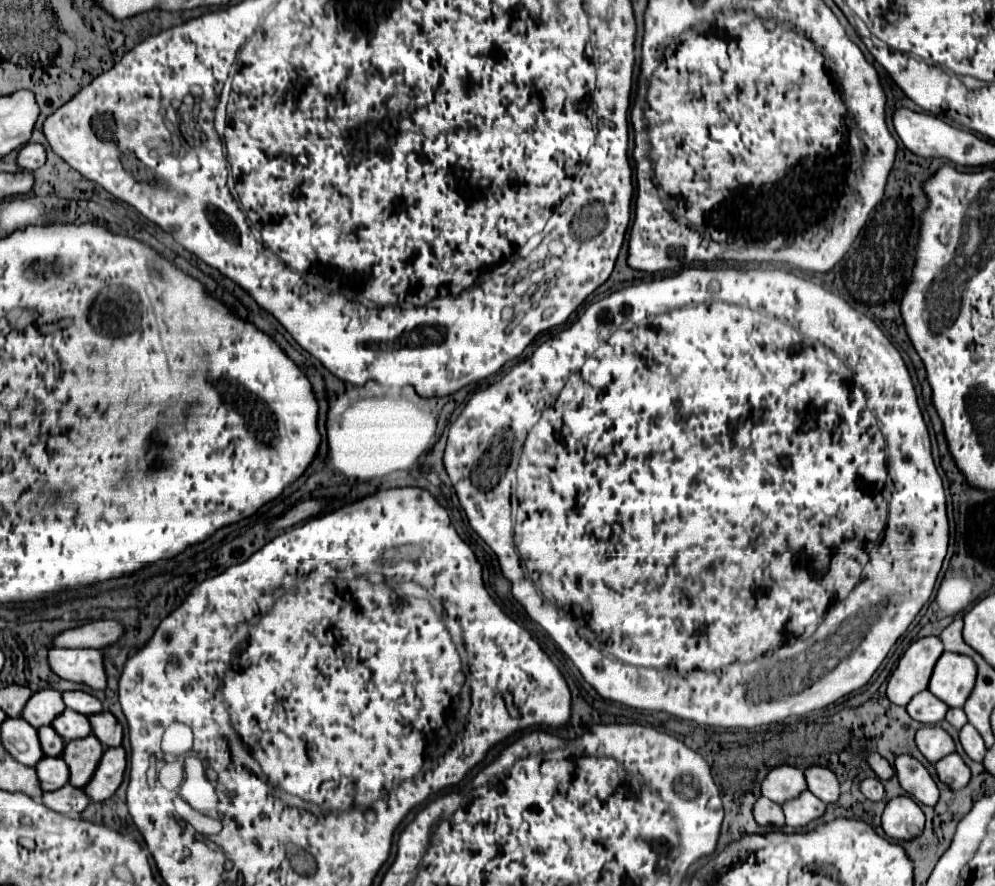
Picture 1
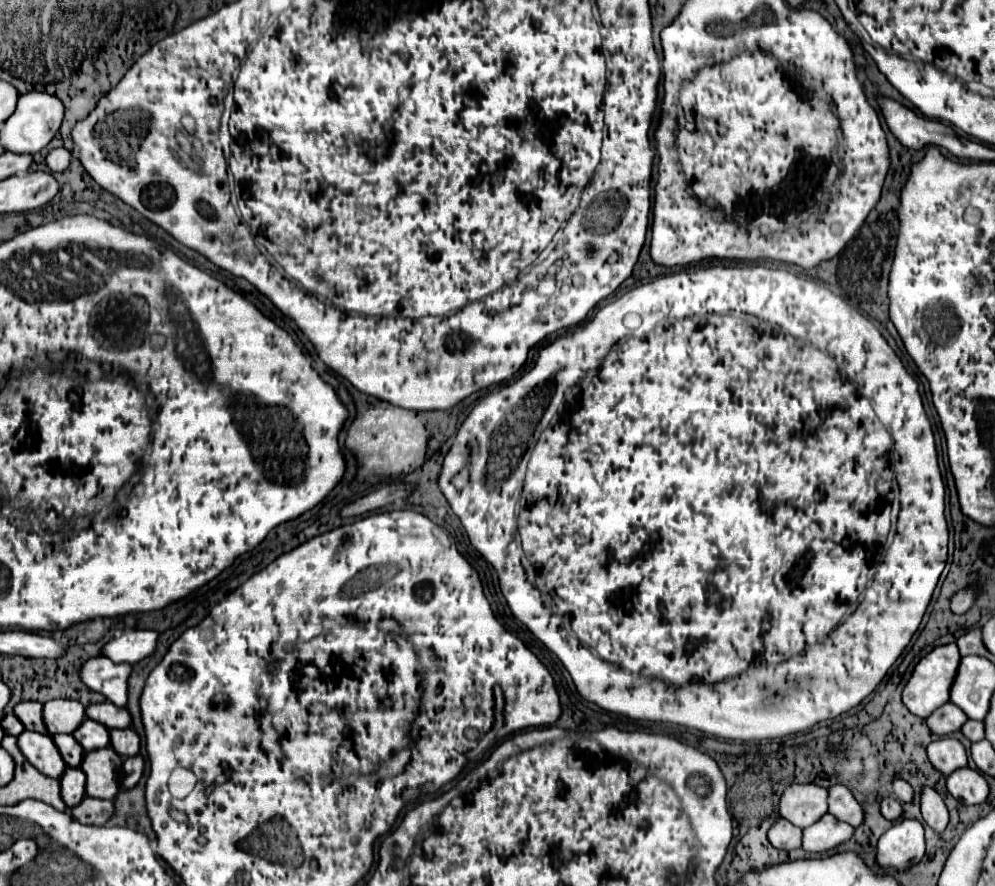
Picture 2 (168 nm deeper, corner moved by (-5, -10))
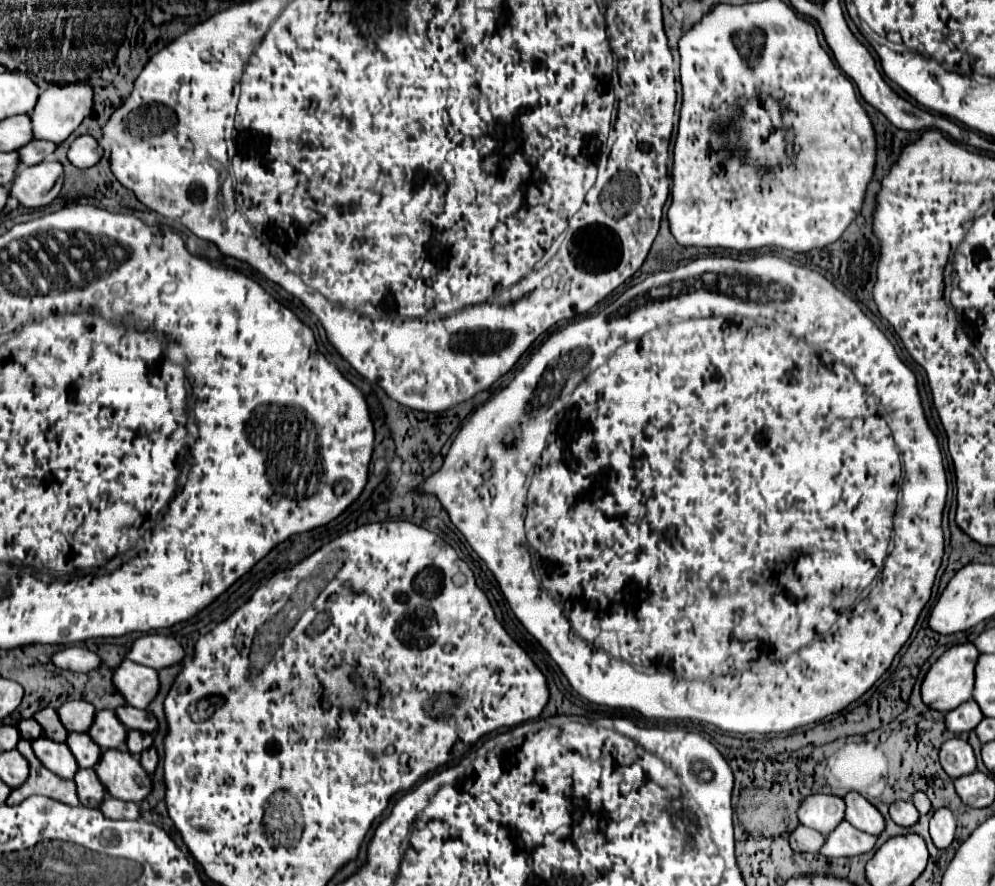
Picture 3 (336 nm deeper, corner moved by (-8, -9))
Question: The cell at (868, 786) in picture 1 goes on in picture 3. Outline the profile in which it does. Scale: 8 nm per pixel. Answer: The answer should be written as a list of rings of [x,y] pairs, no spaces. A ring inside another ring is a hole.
[[[896,801],[890,805],[890,817],[896,825],[902,825],[902,827],[910,827],[918,821],[920,813],[916,811],[914,805],[910,805],[910,801]]]

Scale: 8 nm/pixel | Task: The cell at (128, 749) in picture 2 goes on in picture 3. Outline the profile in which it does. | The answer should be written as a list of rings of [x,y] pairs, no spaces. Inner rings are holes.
[[[130,731],[126,737],[126,749],[132,755],[140,755],[144,749],[148,749],[152,745],[152,735],[144,733],[144,731]]]

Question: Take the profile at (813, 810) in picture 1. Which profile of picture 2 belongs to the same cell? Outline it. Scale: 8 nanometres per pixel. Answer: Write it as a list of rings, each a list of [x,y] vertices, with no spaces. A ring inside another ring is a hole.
[[[825,814],[815,826],[809,826],[807,830],[803,830],[803,850],[813,854],[827,852],[851,840],[853,832],[855,832],[853,826],[839,822],[831,814]]]

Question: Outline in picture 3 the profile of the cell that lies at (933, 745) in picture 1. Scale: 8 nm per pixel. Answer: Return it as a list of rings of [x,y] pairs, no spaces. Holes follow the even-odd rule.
[[[948,739],[940,749],[940,765],[944,771],[956,779],[960,775],[968,775],[976,769],[976,757],[972,747],[962,739]]]

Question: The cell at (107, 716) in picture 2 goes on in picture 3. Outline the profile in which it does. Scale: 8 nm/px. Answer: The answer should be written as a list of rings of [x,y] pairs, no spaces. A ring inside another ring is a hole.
[[[122,705],[118,709],[114,709],[116,717],[122,721],[122,725],[126,725],[128,729],[138,729],[138,731],[156,731],[158,723],[154,719],[152,713],[148,711],[140,711],[136,707],[130,707],[130,705]]]

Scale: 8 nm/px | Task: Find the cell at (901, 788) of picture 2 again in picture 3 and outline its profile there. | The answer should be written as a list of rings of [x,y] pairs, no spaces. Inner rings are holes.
[[[916,791],[916,793],[912,795],[912,803],[914,803],[914,807],[916,807],[922,815],[926,815],[926,813],[930,811],[930,799],[928,799],[922,791]]]

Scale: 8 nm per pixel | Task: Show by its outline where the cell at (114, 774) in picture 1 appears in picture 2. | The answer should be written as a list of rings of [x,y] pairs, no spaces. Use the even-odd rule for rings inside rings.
[[[141,754],[125,758],[125,762],[123,762],[123,788],[133,788],[141,780],[143,770],[145,770],[145,762],[143,762]]]

